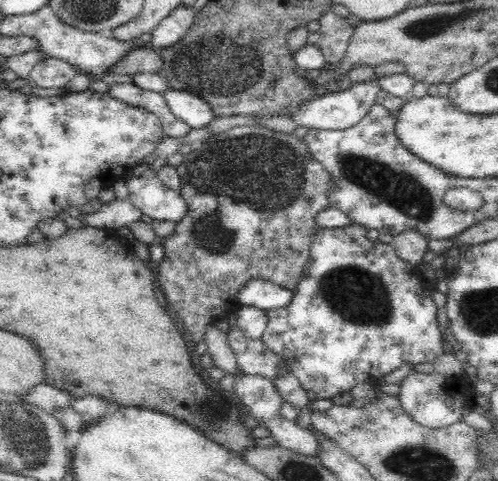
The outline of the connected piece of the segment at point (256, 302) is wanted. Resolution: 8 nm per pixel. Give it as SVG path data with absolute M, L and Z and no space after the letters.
M256 278L241 287L237 304L240 308L254 306L260 310L270 311L286 307L293 298L291 290L285 290L268 280Z

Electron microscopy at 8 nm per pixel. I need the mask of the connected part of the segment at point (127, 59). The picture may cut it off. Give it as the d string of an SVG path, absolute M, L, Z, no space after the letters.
M135 49L114 62L114 66L110 66L105 74L134 76L142 72L158 73L160 68L160 53L157 49Z

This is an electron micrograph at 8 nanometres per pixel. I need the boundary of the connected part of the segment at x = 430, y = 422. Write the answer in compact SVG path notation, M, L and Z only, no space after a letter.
M412 370L400 383L398 400L406 415L418 425L431 429L444 428L462 419L462 416L472 408L462 396L461 377L445 377L433 371L430 374Z

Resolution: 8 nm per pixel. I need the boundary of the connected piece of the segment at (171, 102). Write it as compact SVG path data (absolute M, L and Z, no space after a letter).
M168 89L162 97L170 109L170 113L190 128L203 128L215 116L210 105L198 93Z

